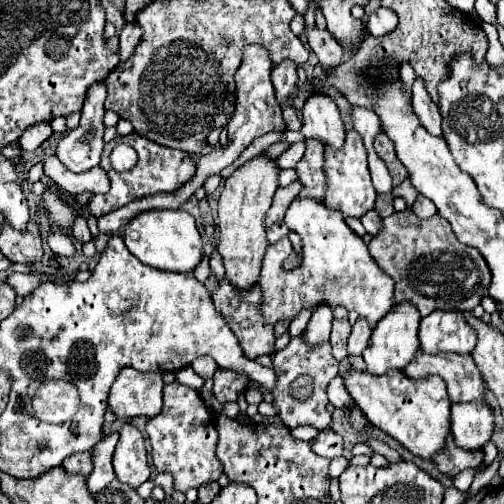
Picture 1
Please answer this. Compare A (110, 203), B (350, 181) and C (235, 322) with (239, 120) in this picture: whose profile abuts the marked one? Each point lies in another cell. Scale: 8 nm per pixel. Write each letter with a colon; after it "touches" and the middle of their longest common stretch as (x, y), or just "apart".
A: touches (152, 194)
B: apart
C: apart

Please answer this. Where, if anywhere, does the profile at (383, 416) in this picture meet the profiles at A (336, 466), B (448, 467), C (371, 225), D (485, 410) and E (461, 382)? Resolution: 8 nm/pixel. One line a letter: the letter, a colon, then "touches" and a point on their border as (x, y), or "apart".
A: apart
B: touches (442, 448)
C: apart
D: touches (449, 418)
E: touches (428, 376)

